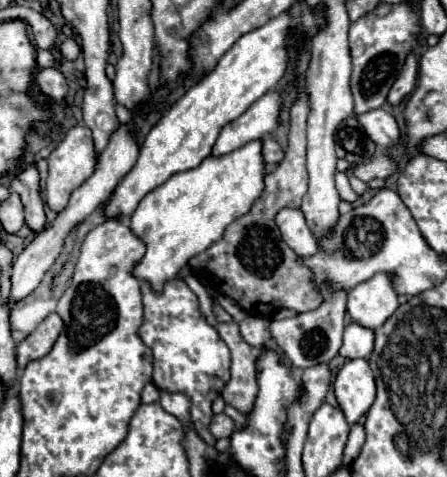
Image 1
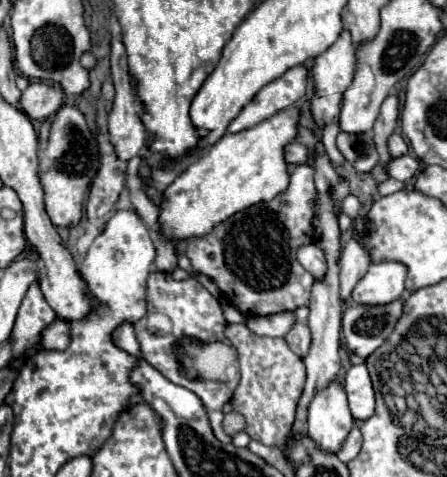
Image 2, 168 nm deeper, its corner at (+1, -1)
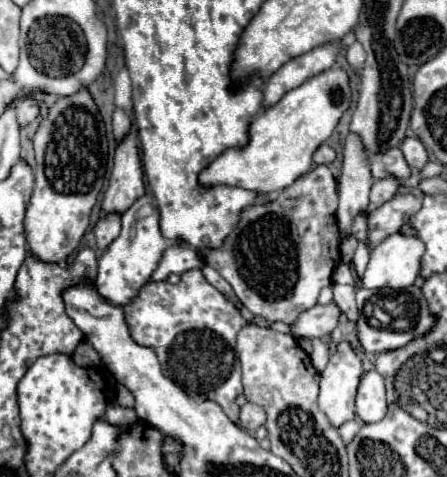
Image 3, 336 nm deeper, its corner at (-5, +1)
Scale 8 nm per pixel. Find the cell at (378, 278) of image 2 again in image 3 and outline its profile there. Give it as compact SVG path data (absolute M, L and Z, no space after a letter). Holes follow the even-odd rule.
M398 229L396 233L390 233L372 253L368 269L362 277L364 287L368 289L380 289L380 287L390 287L390 289L404 289L414 283L418 271L420 271L420 259L424 255L424 243L416 235L416 231L408 229Z

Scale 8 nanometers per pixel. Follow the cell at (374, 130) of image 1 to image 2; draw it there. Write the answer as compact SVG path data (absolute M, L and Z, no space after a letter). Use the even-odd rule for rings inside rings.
M394 133L394 135L388 139L388 149L390 149L390 155L392 155L392 157L400 157L400 155L408 153L408 145L406 145L406 141L402 139L402 135L398 135L398 133Z

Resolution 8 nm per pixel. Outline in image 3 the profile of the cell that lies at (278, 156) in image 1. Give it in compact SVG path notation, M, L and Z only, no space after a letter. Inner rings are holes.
M322 145L322 147L314 153L314 161L316 161L316 163L332 163L334 159L336 159L336 153L334 153L334 149L328 147L328 145Z

